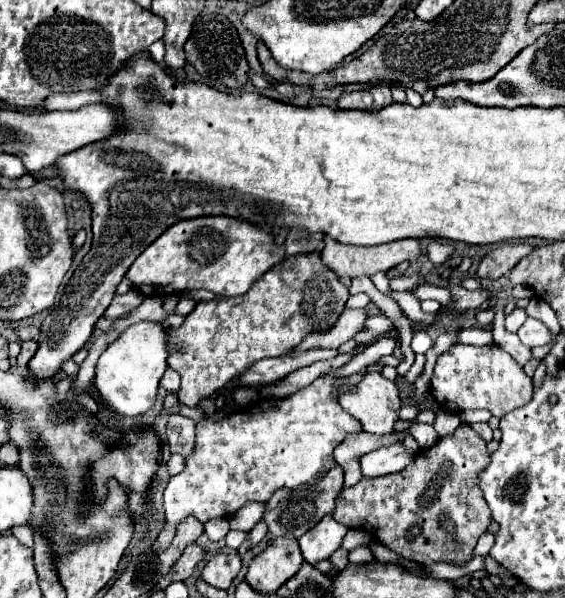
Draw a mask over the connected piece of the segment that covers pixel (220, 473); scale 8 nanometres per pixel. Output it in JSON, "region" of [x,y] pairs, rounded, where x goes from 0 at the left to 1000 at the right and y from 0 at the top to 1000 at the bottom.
{"region":[[[566,630],[513,664],[471,667],[393,704],[358,701],[347,711],[347,751],[329,764],[329,784],[301,798],[290,821],[294,881],[276,901],[276,921],[297,918],[312,881],[336,861],[365,875],[379,865],[414,861],[439,838],[471,841],[492,818],[563,808],[595,778],[591,751],[612,727],[641,721],[637,704],[598,674],[612,654],[630,654],[630,640],[602,630]]]}

